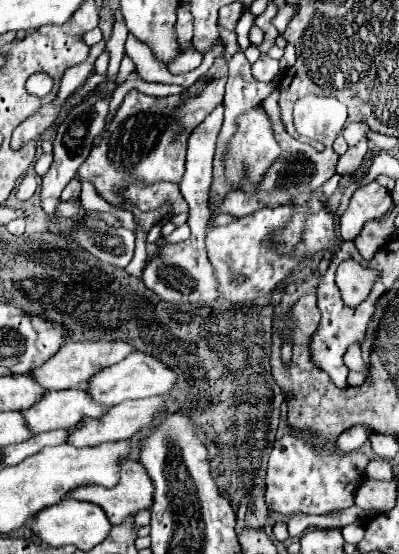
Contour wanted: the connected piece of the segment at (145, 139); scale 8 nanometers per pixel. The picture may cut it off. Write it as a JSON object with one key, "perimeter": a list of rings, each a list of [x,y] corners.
{"perimeter":[[[218,57],[214,65],[184,93],[170,95],[170,97],[150,97],[136,89],[128,91],[122,107],[114,115],[102,143],[92,149],[88,159],[82,163],[78,173],[92,181],[96,191],[108,203],[122,203],[128,211],[134,213],[140,228],[136,230],[135,252],[125,270],[128,274],[140,278],[147,264],[146,236],[150,227],[158,221],[158,217],[168,215],[168,207],[160,207],[156,211],[142,213],[138,207],[124,203],[120,199],[120,191],[116,193],[116,185],[128,183],[128,179],[144,179],[144,183],[158,183],[158,181],[172,181],[180,183],[184,177],[184,161],[186,161],[186,143],[190,133],[208,117],[208,113],[222,103],[224,97],[224,83],[228,79],[228,65],[224,57]]]}

